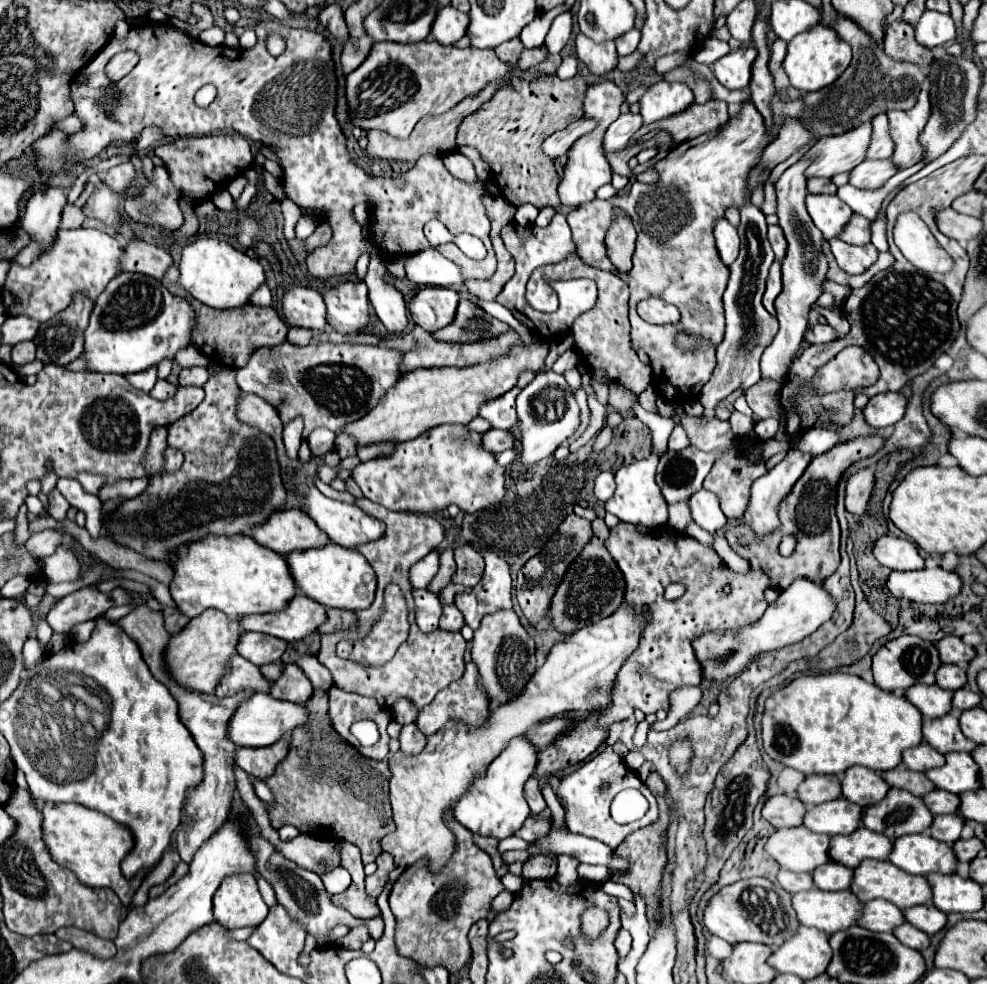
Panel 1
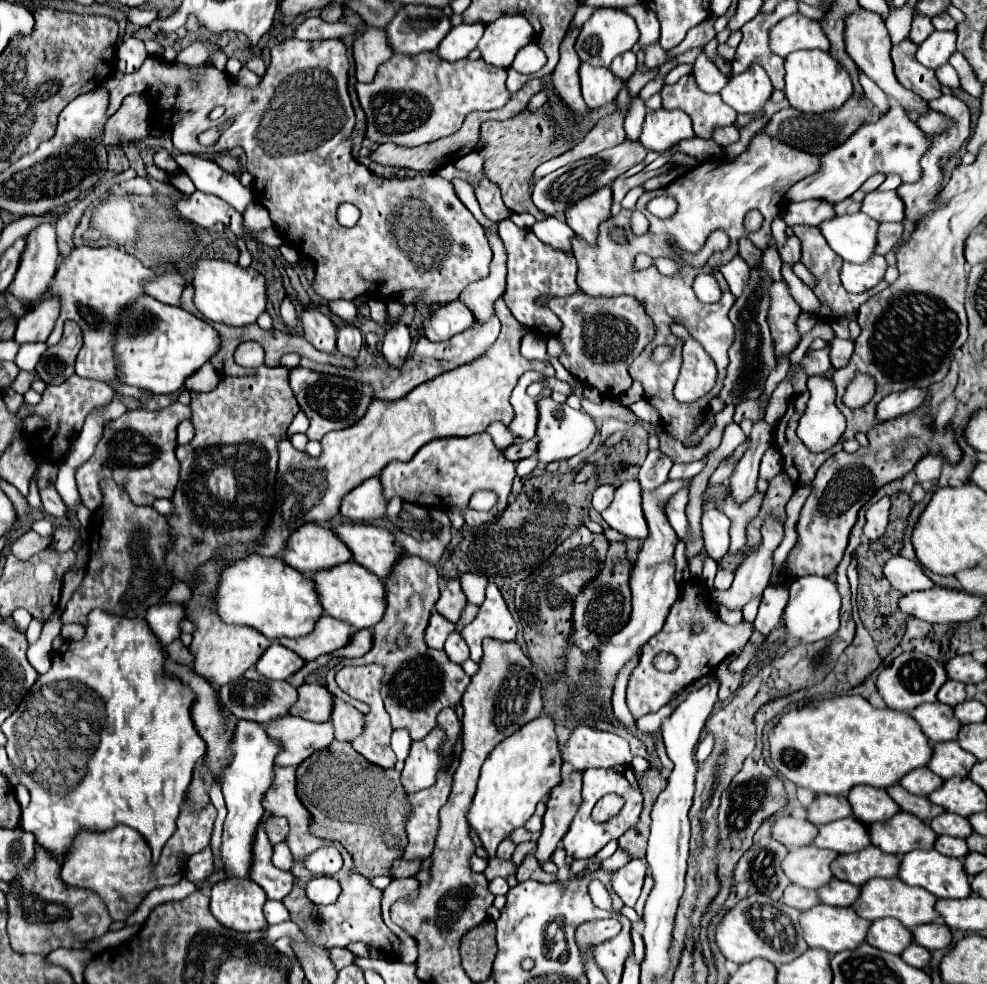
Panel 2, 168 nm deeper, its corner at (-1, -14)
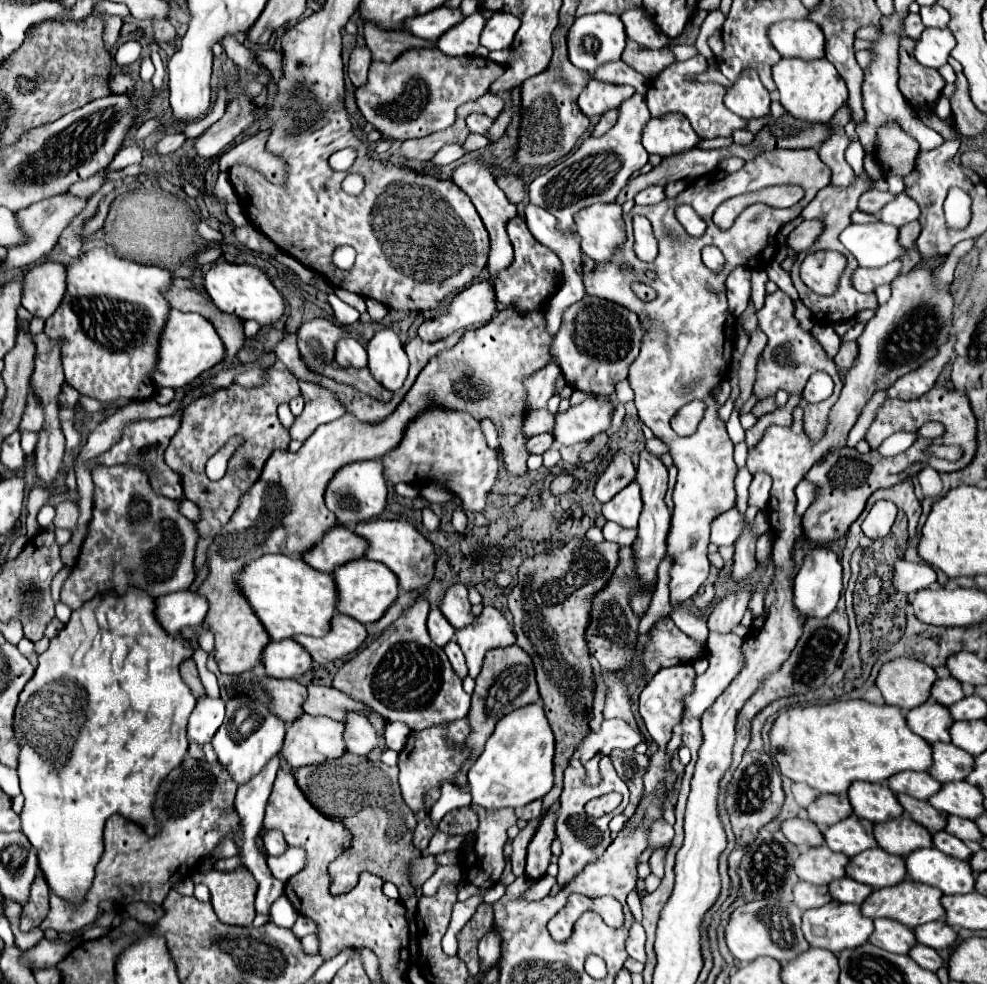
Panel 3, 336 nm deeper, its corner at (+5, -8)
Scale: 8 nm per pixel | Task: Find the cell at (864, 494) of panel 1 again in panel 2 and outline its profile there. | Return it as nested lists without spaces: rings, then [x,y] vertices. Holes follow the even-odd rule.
[[[883,496],[881,500],[877,500],[875,504],[871,504],[865,512],[865,526],[863,526],[863,536],[869,540],[877,540],[887,526],[889,520],[889,498]]]

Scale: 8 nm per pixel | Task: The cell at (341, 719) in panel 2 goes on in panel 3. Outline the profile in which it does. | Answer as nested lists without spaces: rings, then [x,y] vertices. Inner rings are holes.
[[[349,714],[345,720],[345,742],[347,742],[347,750],[353,754],[361,754],[361,756],[369,756],[373,750],[377,750],[377,746],[383,746],[385,740],[383,736],[377,734],[377,730],[373,728],[373,724],[359,714]]]

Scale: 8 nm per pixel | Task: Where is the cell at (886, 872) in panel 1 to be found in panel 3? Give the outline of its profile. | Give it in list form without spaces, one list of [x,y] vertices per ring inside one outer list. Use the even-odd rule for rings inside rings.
[[[907,878],[907,880],[903,880],[897,886],[873,890],[873,894],[861,904],[861,912],[867,918],[871,918],[871,920],[875,920],[875,918],[891,918],[891,920],[903,922],[909,928],[915,928],[915,926],[921,926],[921,924],[945,918],[945,910],[941,906],[941,896],[943,896],[941,890],[937,890],[933,886],[917,884],[917,882]]]

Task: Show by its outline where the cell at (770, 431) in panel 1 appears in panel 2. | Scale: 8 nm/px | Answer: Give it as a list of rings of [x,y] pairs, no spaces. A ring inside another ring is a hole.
[[[771,446],[771,448],[763,454],[759,476],[767,480],[767,478],[773,478],[775,474],[779,474],[779,470],[781,470],[781,456],[779,456],[777,448],[775,448],[775,446]]]

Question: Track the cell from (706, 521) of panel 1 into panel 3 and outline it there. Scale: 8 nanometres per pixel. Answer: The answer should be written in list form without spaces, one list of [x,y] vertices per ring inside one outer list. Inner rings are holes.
[[[737,508],[721,514],[719,518],[713,520],[711,524],[711,542],[715,546],[733,546],[741,532],[743,532],[745,524],[743,524],[743,518],[739,514]]]

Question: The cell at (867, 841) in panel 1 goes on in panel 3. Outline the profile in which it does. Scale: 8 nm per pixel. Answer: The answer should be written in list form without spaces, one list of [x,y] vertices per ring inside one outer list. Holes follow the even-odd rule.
[[[877,846],[851,858],[847,866],[847,876],[861,884],[887,888],[903,882],[907,876],[907,870],[905,870],[903,858],[893,856]]]

